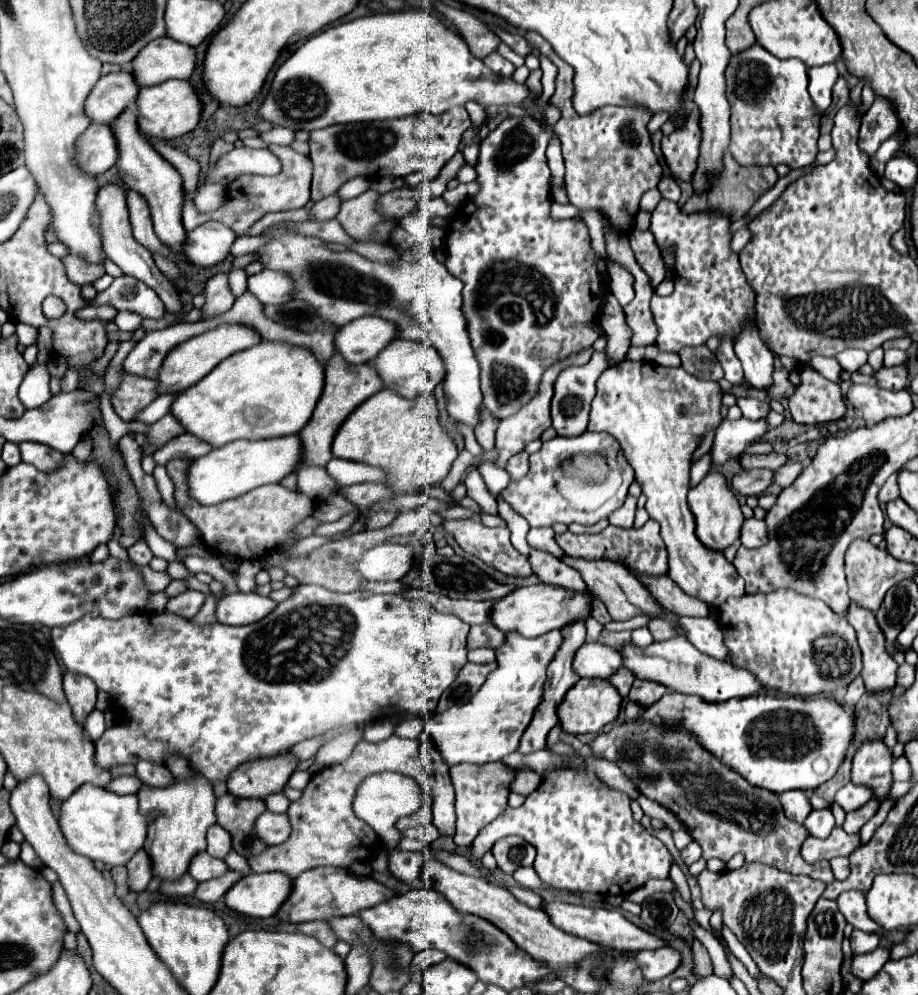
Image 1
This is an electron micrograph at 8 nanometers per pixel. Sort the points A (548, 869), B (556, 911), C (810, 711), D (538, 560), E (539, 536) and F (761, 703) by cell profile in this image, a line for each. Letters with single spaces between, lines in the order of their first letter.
A
B
C F
D
E

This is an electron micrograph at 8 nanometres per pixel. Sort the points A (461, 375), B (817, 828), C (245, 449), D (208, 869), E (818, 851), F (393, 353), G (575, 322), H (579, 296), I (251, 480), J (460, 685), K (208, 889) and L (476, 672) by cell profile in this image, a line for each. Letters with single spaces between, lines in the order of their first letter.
A
B
C I
D
E
F
G H
J L
K

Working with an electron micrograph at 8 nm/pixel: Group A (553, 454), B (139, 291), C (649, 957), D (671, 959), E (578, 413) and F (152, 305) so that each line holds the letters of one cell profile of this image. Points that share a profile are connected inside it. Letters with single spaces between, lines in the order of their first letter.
A
B F
C D
E

